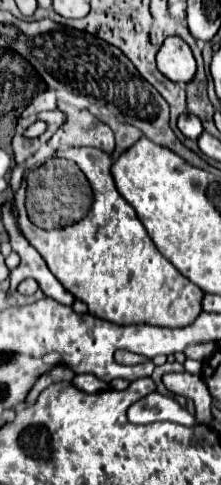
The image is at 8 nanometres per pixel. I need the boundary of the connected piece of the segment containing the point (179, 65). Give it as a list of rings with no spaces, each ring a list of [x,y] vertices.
[[[168,37],[158,51],[158,69],[176,83],[188,83],[196,73],[190,47],[180,37]]]

